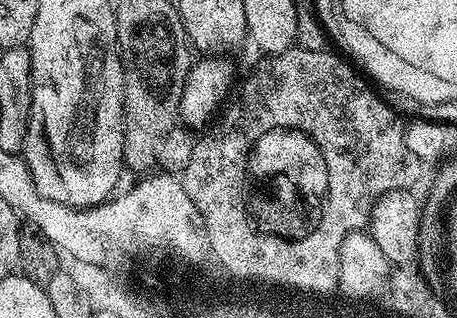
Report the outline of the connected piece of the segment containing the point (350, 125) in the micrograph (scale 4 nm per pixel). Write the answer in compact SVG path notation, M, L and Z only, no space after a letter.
M291 47L283 53L262 59L266 61L259 60L254 65L258 70L258 77L254 77L254 81L246 85L246 93L242 93L242 105L238 105L238 109L234 109L234 113L226 117L226 125L218 129L215 137L206 137L203 148L195 150L187 159L185 171L180 179L187 182L190 195L198 203L199 209L206 214L214 249L218 249L218 257L222 257L222 261L230 265L233 274L269 277L275 281L293 282L294 285L314 286L315 289L330 286L334 281L335 260L344 238L369 226L370 212L374 210L374 205L380 197L388 191L414 187L418 176L424 172L422 162L418 161L416 155L408 149L407 132L404 126L402 127L403 118L391 108L379 90L357 68L353 69L354 65L345 56L337 57L330 52L329 48L312 51Z

